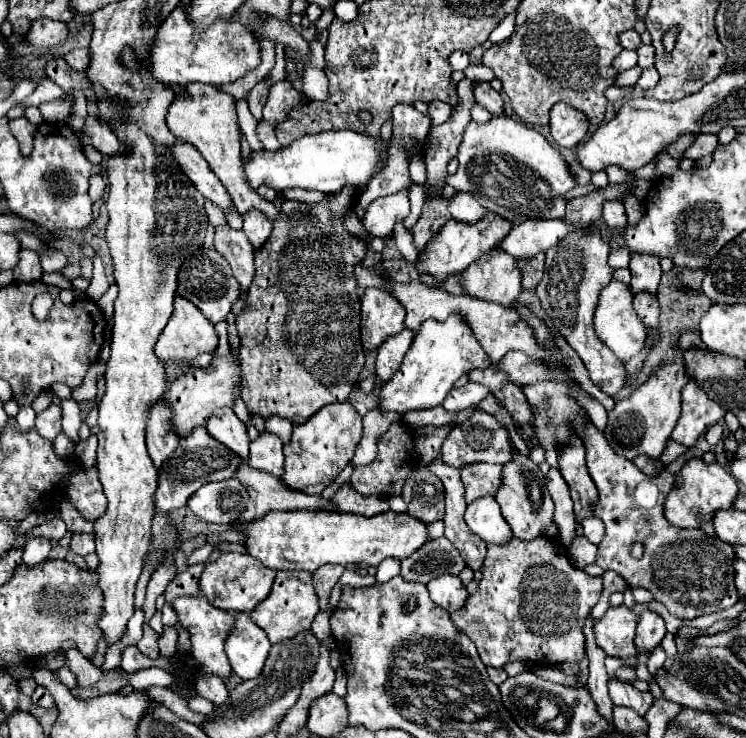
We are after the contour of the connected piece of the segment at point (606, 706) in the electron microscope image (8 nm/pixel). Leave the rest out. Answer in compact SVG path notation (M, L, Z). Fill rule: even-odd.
M588 618L586 622L586 652L588 652L588 660L590 660L590 678L588 678L588 688L590 688L590 694L594 698L594 702L598 704L598 712L602 712L602 716L608 716L608 720L612 720L610 712L612 712L612 702L610 702L610 696L608 696L608 674L606 674L606 668L604 668L604 658L606 654L596 646L594 642L594 632L592 632L592 620Z

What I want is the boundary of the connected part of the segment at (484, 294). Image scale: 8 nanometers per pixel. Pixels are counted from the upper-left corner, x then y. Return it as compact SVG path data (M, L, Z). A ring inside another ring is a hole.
M502 250L484 252L462 272L462 284L474 298L514 306L522 290L522 270L518 262L518 258Z

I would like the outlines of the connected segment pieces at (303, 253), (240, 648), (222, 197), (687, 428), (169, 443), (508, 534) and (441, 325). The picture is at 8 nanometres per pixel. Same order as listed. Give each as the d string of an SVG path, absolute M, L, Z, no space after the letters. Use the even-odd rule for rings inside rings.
M346 186L340 192L336 192L332 198L326 198L322 202L298 202L298 200L284 200L280 206L280 214L274 220L274 228L266 244L258 250L254 250L254 264L256 264L256 276L254 276L254 288L250 288L250 312L244 312L242 316L236 318L236 328L242 340L240 348L240 368L242 368L242 398L246 406L250 408L252 414L258 414L262 420L268 420L270 416L282 416L290 420L292 424L304 424L312 414L316 414L322 406L334 404L334 402L346 402L352 386L358 382L358 374L364 368L366 352L362 348L360 340L360 298L356 290L356 280L354 280L354 268L356 264L366 256L368 252L368 242L362 238L346 232L344 226L344 216L348 216L354 206L358 196L366 190L366 186Z
M246 612L236 614L236 626L226 640L226 654L232 670L242 680L258 678L266 656L270 652L270 640L260 626L256 626Z
M178 140L172 152L174 152L174 158L178 158L180 168L186 172L190 182L198 188L198 192L206 200L214 202L224 214L228 214L230 210L236 210L228 190L214 176L214 172L210 170L210 166L206 164L206 160L200 156L196 148L190 148L190 144L182 144L182 140Z
M689 380L682 390L681 398L682 414L672 430L672 440L684 446L694 446L712 424L724 418L726 410L710 400L696 380Z
M156 402L150 410L150 424L146 424L146 444L154 466L160 470L174 454L178 446L178 436L170 428L170 408Z
M482 498L468 506L466 510L466 524L468 528L480 536L486 544L504 546L512 540L512 530L504 520L498 502L494 498Z
M450 314L444 322L426 320L416 332L414 342L406 352L400 370L390 378L390 382L382 386L378 408L396 412L434 408L444 402L446 394L452 390L452 384L462 374L474 368L488 368L488 366L490 358L486 356L486 350L478 344L472 328L466 324L462 316Z

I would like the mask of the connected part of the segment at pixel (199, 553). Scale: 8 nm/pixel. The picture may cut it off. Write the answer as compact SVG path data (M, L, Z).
M206 544L206 546L202 546L202 548L198 548L196 552L192 552L190 554L190 558L186 560L186 564L190 566L190 564L196 564L196 562L206 562L208 560L208 556L214 552L214 544Z

